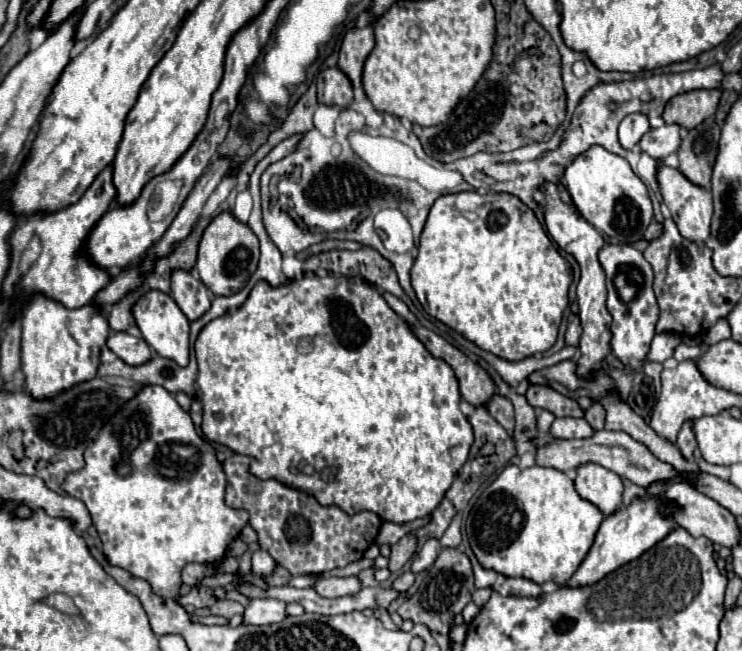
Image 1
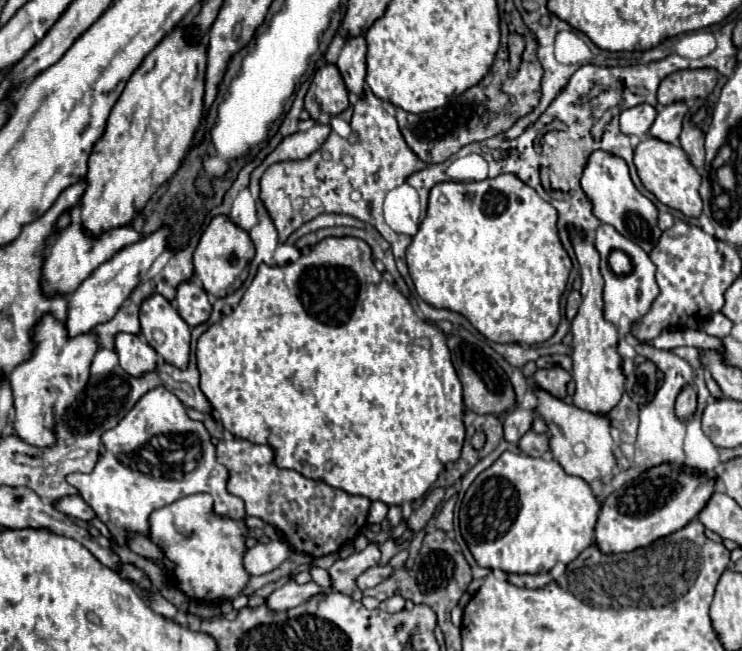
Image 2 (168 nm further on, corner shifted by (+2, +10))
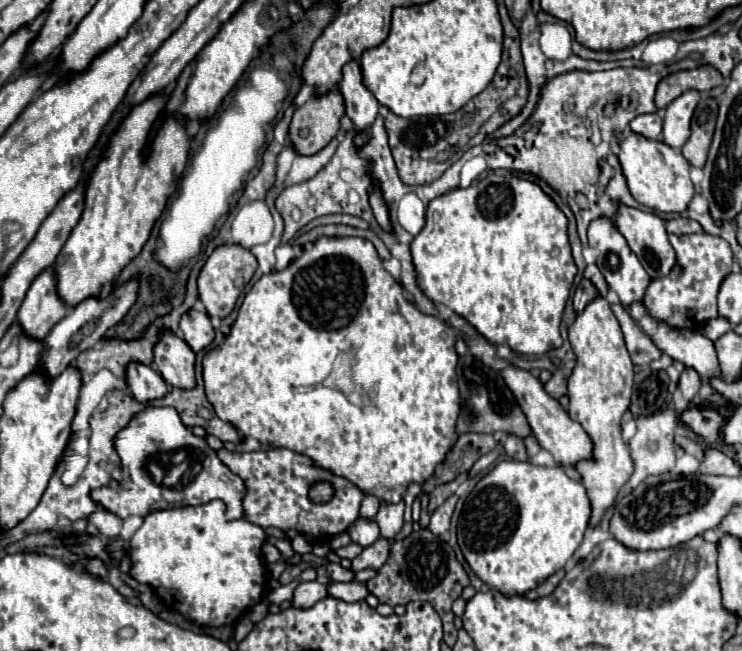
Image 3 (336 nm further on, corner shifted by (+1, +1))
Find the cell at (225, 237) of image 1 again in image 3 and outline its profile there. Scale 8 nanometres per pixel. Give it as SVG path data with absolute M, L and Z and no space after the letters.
M219 245L219 247L215 247L215 251L205 261L205 265L199 273L199 279L197 279L199 299L203 301L207 313L227 317L233 311L237 297L243 293L245 285L251 281L255 269L257 269L257 259L249 249L245 249L241 245Z

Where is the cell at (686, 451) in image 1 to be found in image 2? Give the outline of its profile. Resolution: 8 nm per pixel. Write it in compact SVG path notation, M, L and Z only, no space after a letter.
M692 384L684 386L676 398L676 414L680 420L690 420L696 412L696 388Z

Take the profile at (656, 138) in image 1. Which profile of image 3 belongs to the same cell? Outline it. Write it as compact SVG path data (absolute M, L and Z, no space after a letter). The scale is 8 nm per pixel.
M687 91L685 95L679 95L673 103L669 103L663 119L663 141L669 147L679 149L687 141L691 117L697 103L699 103L697 91Z

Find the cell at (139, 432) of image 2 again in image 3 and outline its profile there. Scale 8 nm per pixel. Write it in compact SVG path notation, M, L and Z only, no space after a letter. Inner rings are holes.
M147 405L137 413L127 427L115 435L115 451L121 457L121 479L115 485L105 485L91 491L91 499L101 503L109 513L121 519L137 515L145 519L153 511L175 507L197 507L209 501L223 501L229 519L241 519L241 497L245 485L241 477L231 473L207 445L205 439L195 437L173 407ZM183 451L183 453L181 453Z

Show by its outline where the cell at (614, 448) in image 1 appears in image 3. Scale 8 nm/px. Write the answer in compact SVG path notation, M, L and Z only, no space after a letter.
M509 435L505 439L505 453L517 461L529 461L529 455L527 455L527 449L525 449L525 443L521 437L517 435Z

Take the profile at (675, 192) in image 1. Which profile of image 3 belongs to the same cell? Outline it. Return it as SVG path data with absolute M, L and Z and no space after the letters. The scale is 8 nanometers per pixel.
M633 133L627 139L623 139L619 147L621 147L619 159L621 159L621 167L627 177L629 191L639 203L643 203L655 211L663 211L663 213L687 211L687 207L695 195L695 187L693 187L693 181L689 175L691 165L677 149L671 149L663 141L641 139L641 135L633 135Z

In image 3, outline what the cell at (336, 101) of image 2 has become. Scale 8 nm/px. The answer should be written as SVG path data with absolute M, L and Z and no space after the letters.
M331 89L323 95L313 95L295 111L289 127L289 139L295 151L301 155L317 153L337 135L343 115L345 101L339 89Z

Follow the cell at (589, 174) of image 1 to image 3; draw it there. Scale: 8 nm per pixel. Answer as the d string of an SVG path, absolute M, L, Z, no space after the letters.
M619 203L617 213L613 217L613 225L617 227L617 231L627 239L631 251L639 257L641 265L645 267L645 271L657 279L661 275L667 275L675 263L675 251L667 241L667 231L665 231L665 223L661 217L657 217L655 213L643 213L635 207L627 207L623 203Z

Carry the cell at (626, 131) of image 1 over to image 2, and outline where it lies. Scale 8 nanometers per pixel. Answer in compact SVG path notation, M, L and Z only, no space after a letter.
M638 104L620 114L620 130L624 134L644 136L656 118L656 110L650 104Z

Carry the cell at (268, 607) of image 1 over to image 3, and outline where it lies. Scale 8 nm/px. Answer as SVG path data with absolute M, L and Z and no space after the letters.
M317 581L299 583L295 593L293 593L291 605L297 607L297 609L309 609L309 607L313 607L317 601L321 601L325 597L327 597L327 587L325 585L317 583Z

